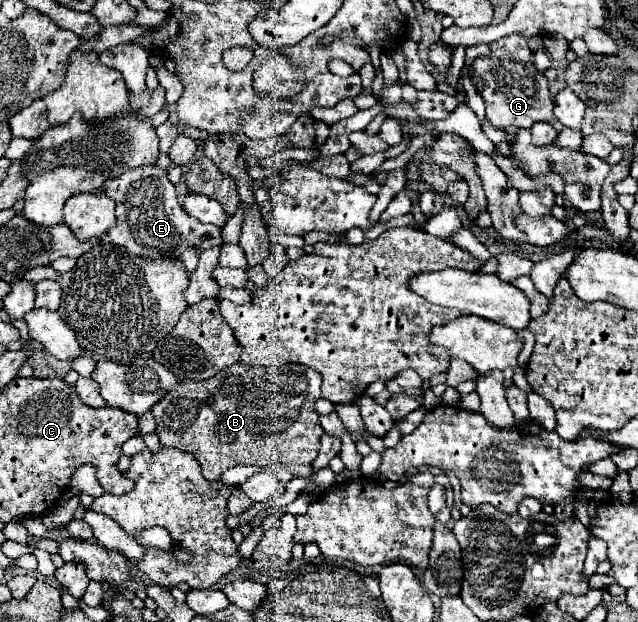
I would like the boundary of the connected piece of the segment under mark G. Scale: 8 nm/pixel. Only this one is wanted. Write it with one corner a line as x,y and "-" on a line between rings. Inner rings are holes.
519,33
505,35
499,41
493,41
489,49
505,49
505,59
497,57
495,51
491,51
489,57
477,57
469,67
469,77
483,79
483,85
477,87
477,91
485,101
489,123
497,129
505,129
531,127
537,121
549,121
561,131
563,125
559,125
553,115
553,95
549,91
549,81
531,63
531,49
527,45
527,39
519,37

